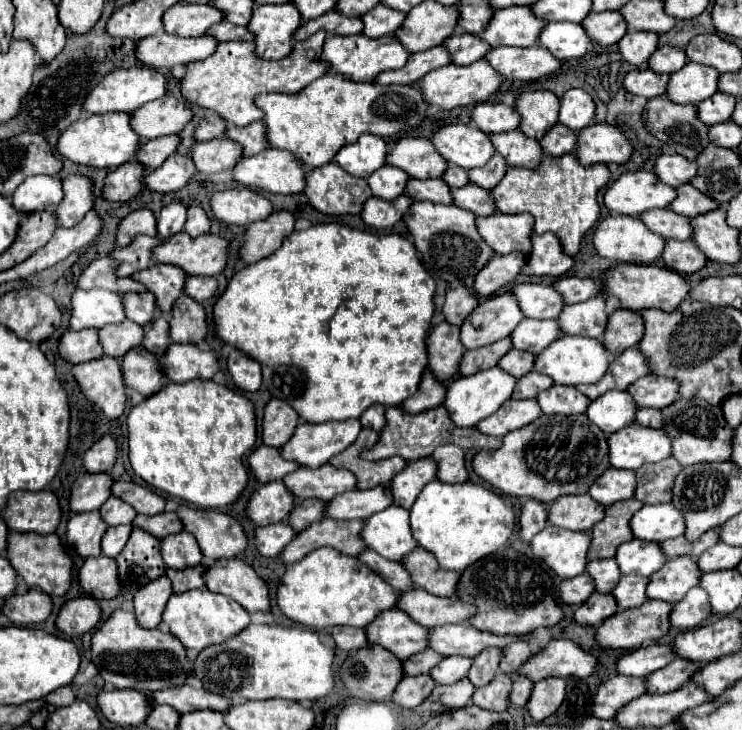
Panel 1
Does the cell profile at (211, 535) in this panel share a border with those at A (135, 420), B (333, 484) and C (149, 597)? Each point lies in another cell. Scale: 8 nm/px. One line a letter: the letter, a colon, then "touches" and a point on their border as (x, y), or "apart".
A: touches (203, 509)
B: apart
C: apart

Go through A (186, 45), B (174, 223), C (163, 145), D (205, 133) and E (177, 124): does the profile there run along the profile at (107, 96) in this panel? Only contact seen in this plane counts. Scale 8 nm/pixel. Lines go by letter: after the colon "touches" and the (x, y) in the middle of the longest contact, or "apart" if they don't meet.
A: touches (153, 68)
B: apart
C: apart
D: apart
E: touches (149, 102)

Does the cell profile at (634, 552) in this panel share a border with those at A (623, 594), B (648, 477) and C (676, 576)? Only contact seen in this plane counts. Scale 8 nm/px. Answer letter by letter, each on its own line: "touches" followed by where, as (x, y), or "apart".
A: touches (636, 575)
B: apart
C: touches (659, 568)

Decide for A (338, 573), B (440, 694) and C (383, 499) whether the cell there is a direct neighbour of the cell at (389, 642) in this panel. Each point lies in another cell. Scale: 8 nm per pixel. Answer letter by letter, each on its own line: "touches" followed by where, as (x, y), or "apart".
A: touches (378, 615)
B: apart
C: apart

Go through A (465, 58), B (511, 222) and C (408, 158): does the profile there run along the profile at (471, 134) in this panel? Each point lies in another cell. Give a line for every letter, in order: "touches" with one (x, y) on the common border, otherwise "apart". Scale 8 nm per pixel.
A: apart
B: apart
C: touches (438, 151)

